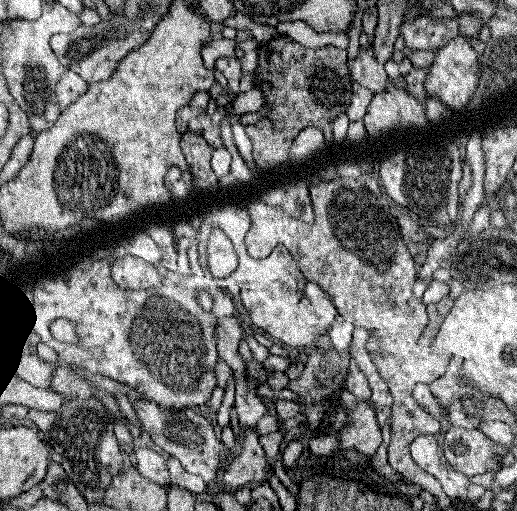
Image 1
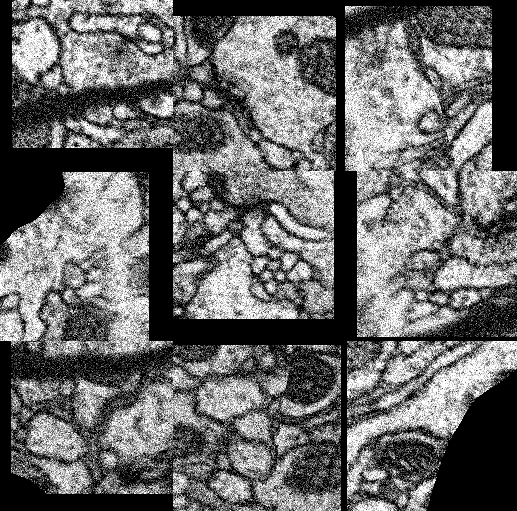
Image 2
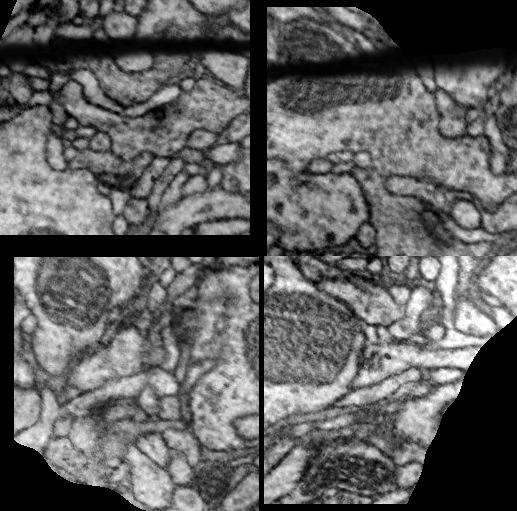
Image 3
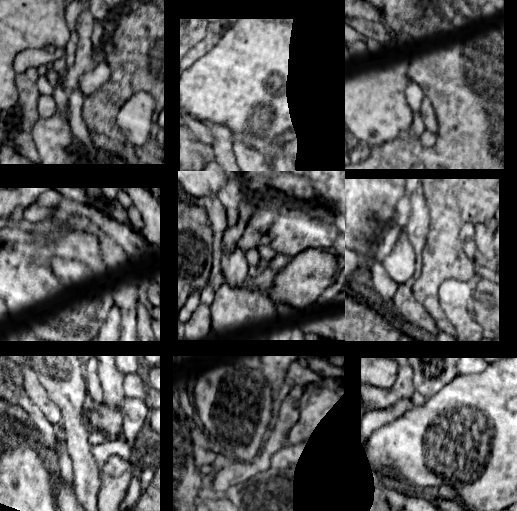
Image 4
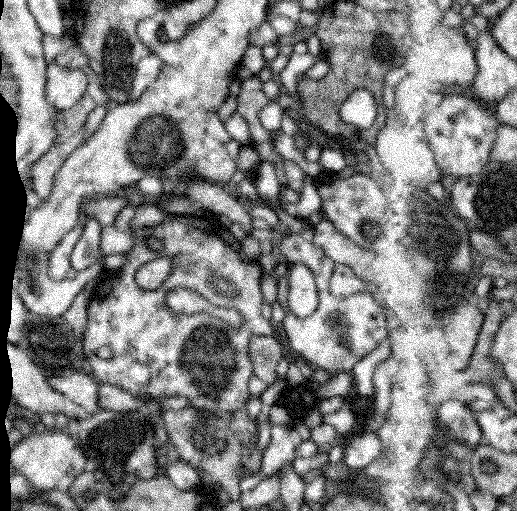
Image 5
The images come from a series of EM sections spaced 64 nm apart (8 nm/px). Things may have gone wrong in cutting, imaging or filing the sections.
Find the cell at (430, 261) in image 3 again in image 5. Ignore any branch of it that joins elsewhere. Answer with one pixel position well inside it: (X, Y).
(315, 491)

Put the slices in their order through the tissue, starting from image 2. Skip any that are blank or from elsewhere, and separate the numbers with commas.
2, 3, 4, 1, 5

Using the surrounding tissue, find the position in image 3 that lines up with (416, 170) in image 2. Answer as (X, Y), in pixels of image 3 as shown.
(235, 469)

